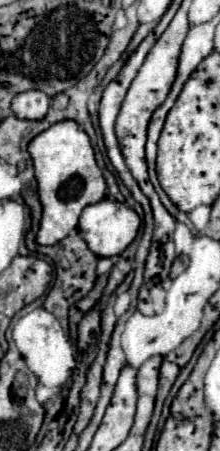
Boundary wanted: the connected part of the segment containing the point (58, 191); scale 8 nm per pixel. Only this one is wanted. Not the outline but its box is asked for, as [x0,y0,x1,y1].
[27,120,107,246]

